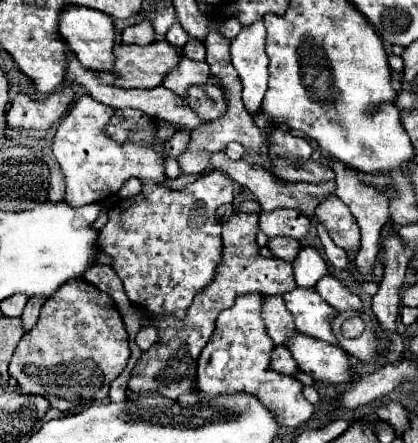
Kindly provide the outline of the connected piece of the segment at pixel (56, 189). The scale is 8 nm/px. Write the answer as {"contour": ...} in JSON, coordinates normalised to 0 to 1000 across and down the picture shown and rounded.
{"contour":[[[127,384],[122,406],[117,406],[117,451],[146,456],[151,447],[156,447],[156,402],[151,402],[146,384]]]}

